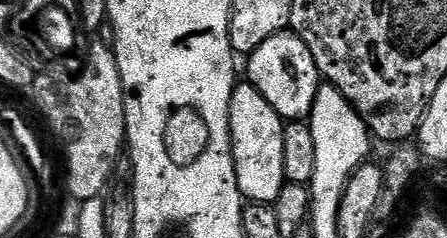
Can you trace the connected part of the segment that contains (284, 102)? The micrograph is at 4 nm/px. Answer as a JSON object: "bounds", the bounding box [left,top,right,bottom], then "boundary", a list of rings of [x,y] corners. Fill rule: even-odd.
{"bounds":[246,32,320,120],"boundary":[[[293,32],[277,34],[264,40],[256,52],[249,54],[247,62],[250,62],[246,66],[249,85],[258,89],[260,96],[264,96],[264,100],[276,108],[283,120],[309,119],[310,109],[318,95],[320,75],[316,60],[304,40],[300,40]]]}

